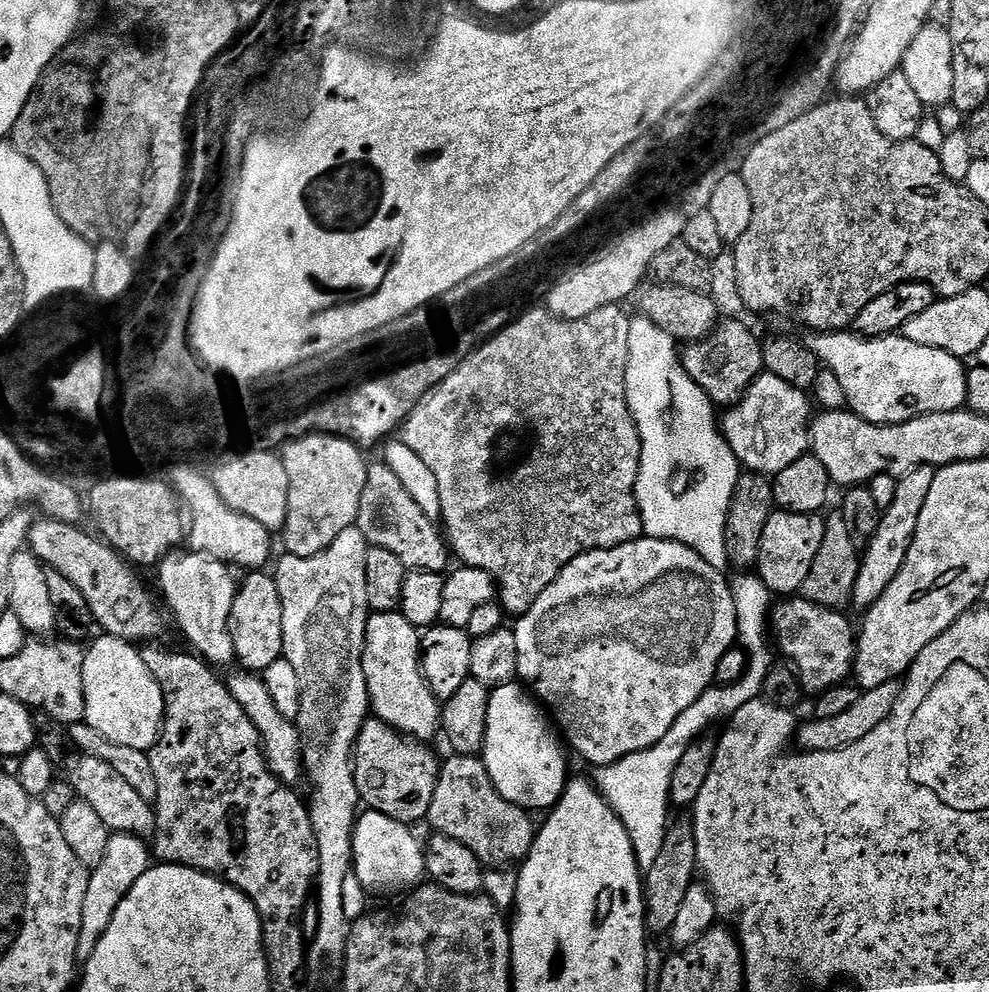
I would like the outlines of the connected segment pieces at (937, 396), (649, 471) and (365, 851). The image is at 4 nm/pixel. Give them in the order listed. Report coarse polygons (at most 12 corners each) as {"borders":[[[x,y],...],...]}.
{"borders":[[[903,334],[806,340],[847,407],[901,424],[968,403],[961,357]],[[630,319],[644,536],[729,567],[742,465],[678,341]],[[365,811],[352,863],[368,894],[396,896],[425,879],[411,827]]]}

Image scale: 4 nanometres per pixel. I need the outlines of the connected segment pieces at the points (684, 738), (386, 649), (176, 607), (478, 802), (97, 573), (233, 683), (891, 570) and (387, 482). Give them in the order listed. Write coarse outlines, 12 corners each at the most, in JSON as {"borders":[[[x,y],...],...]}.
{"borders":[[[731,581],[743,675],[703,692],[666,738],[607,765],[598,787],[641,873],[657,861],[682,754],[771,674],[773,593]],[[372,612],[362,670],[371,715],[432,742],[442,708],[420,670],[421,633]],[[201,552],[160,561],[160,592],[209,665],[236,660],[233,569]],[[480,756],[441,763],[431,831],[484,866],[532,849],[531,815],[498,794]],[[40,518],[27,547],[78,586],[97,625],[159,641],[164,616],[99,535]],[[235,670],[230,694],[260,735],[282,783],[302,780],[300,732],[274,706],[263,675]],[[936,469],[896,481],[860,557],[851,607],[886,594],[910,554]],[[385,462],[368,465],[355,527],[409,570],[435,565],[437,521]]]}

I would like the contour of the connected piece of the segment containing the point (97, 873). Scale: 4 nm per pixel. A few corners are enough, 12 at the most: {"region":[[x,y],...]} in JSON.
{"region":[[113,833],[82,904],[88,960],[122,898],[150,867],[143,837]]}

